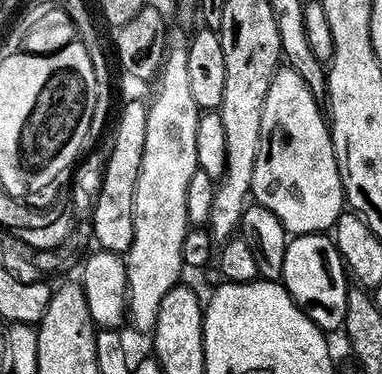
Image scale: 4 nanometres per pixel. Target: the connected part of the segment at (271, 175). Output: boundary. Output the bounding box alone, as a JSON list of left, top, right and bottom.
[253,67,345,237]

